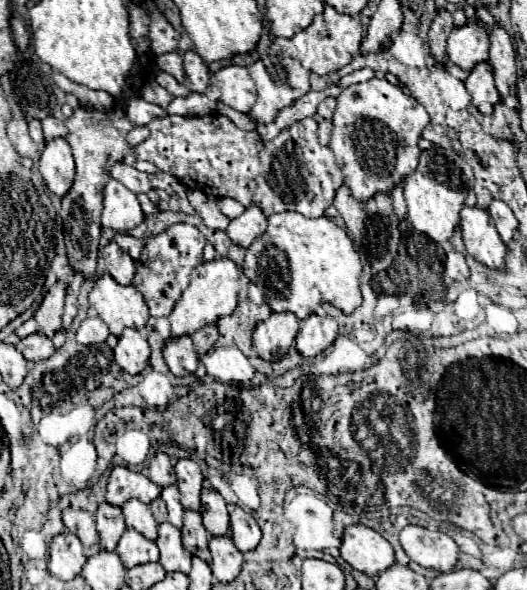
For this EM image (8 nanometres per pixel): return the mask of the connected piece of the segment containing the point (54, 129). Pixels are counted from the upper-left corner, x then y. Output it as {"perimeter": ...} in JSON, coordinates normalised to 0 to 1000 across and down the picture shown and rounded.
{"perimeter":[[[91,197],[80,203],[80,217],[83,217],[83,237],[99,237],[99,234],[110,234],[110,231],[125,231],[129,220],[121,214],[118,203],[102,200],[102,197]]]}

